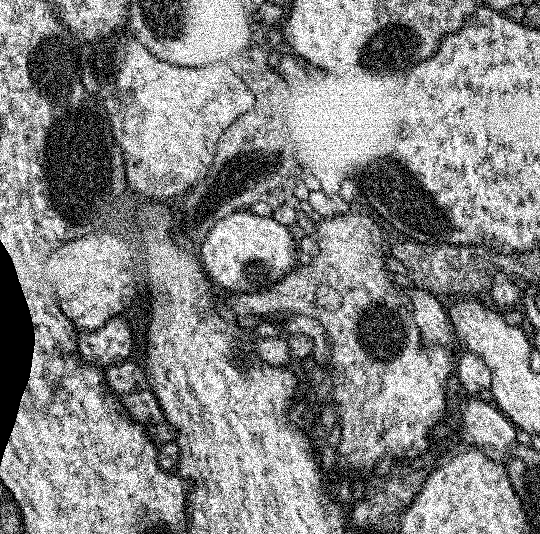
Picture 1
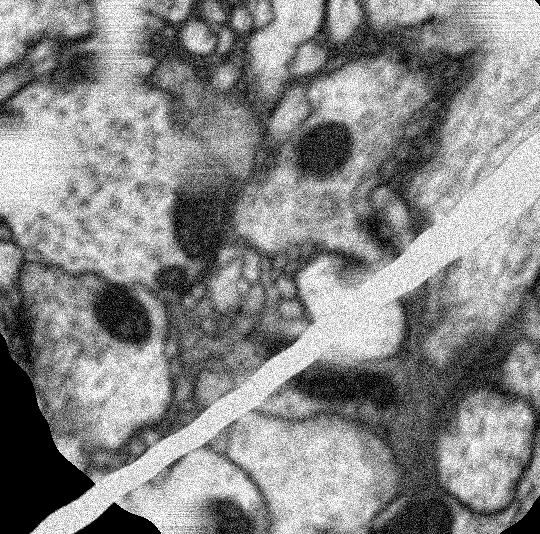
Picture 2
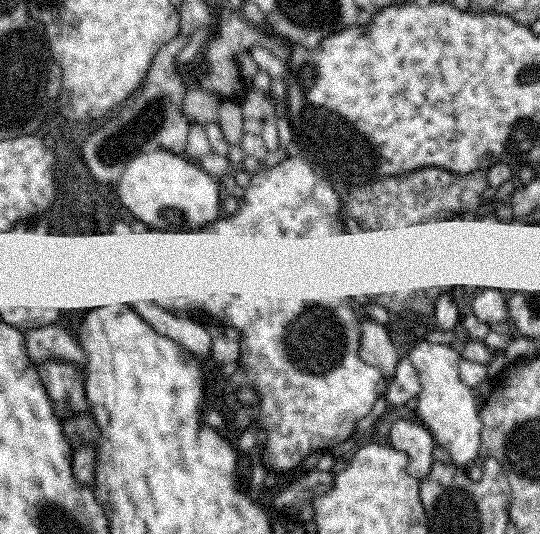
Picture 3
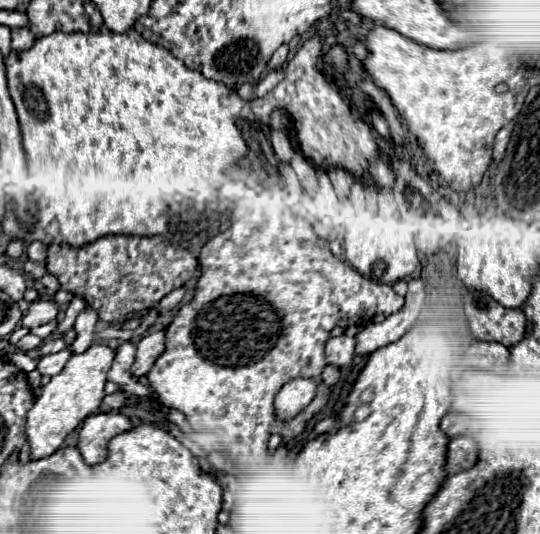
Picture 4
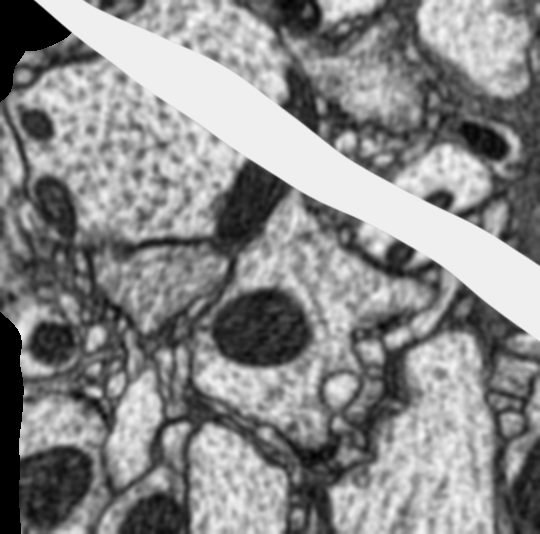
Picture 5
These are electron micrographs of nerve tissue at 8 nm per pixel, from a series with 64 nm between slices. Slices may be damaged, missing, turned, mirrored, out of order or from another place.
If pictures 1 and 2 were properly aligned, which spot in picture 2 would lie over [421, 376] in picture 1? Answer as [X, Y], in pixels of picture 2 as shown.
[338, 95]

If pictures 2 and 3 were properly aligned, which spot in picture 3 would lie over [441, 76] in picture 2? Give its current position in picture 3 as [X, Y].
[278, 465]

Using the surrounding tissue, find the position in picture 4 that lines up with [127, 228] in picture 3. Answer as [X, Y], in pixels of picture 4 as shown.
[409, 290]

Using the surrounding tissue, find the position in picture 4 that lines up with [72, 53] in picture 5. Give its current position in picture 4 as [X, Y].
[74, 26]

